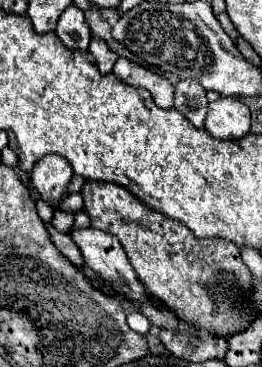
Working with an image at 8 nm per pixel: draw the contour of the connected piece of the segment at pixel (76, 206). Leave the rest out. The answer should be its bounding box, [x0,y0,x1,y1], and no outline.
[60,193,83,213]

